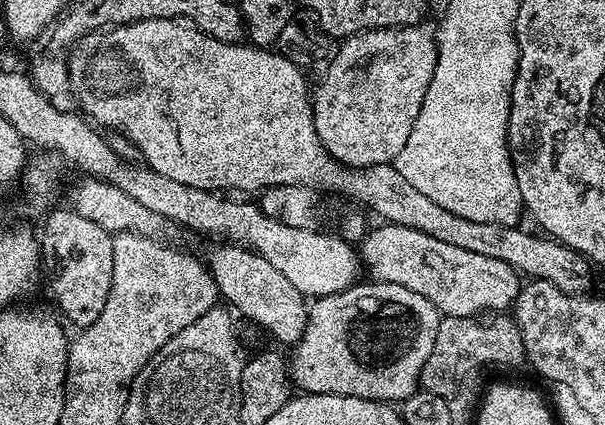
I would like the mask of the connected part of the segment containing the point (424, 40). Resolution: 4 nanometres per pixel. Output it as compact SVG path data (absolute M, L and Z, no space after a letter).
M433 25L389 26L383 30L365 30L341 39L338 51L325 63L326 75L313 91L312 105L316 136L337 162L346 166L384 166L393 163L400 148L412 134L412 124L420 116L428 84L436 72L438 40Z

